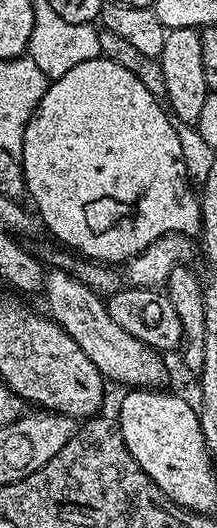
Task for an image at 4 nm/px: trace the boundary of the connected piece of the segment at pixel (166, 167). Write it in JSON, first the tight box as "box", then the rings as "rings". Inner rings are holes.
{"box":[22,58,200,266],"rings":[[[97,58],[90,62],[82,62],[79,66],[74,66],[74,70],[69,70],[67,74],[62,74],[57,80],[49,83],[44,97],[40,100],[40,105],[34,110],[34,114],[26,126],[22,163],[28,187],[27,195],[30,200],[32,196],[33,202],[36,203],[35,211],[38,213],[39,223],[43,227],[45,224],[57,236],[55,239],[65,249],[92,262],[103,262],[109,266],[116,266],[119,265],[119,260],[127,261],[142,250],[146,250],[146,246],[153,244],[159,236],[172,234],[172,224],[177,224],[180,228],[190,226],[195,229],[200,222],[200,202],[196,196],[192,198],[188,196],[188,191],[193,189],[193,185],[188,180],[188,168],[183,164],[184,144],[180,141],[179,134],[176,133],[177,125],[174,123],[173,117],[166,111],[165,105],[161,101],[161,105],[156,101],[155,94],[126,65],[119,64],[116,60],[104,59]]]}

